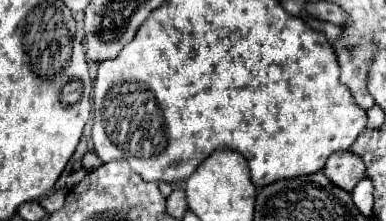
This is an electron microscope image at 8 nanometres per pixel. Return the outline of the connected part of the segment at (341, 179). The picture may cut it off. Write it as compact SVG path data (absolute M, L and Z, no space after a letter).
M352 151L332 153L326 161L324 175L344 191L352 191L360 179L364 179L364 163Z

